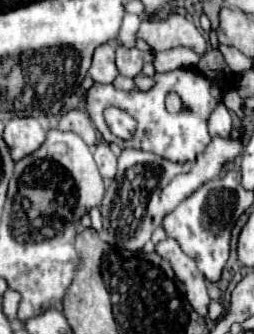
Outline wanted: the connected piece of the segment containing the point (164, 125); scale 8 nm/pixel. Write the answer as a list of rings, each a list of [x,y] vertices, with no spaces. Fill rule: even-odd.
[[[95,83],[87,97],[85,97],[85,111],[89,113],[89,117],[93,119],[95,127],[101,131],[103,139],[107,143],[117,143],[121,149],[125,147],[133,147],[133,149],[145,149],[151,151],[163,159],[169,161],[193,161],[199,153],[203,153],[203,149],[211,143],[211,135],[207,133],[207,119],[199,117],[199,115],[191,115],[189,111],[179,111],[179,113],[169,113],[167,109],[163,109],[163,95],[159,97],[159,93],[141,93],[139,89],[133,91],[119,91],[113,85],[101,85]],[[107,107],[119,107],[123,111],[127,111],[135,121],[137,121],[137,129],[135,135],[127,141],[115,137],[103,117],[103,111]]]

